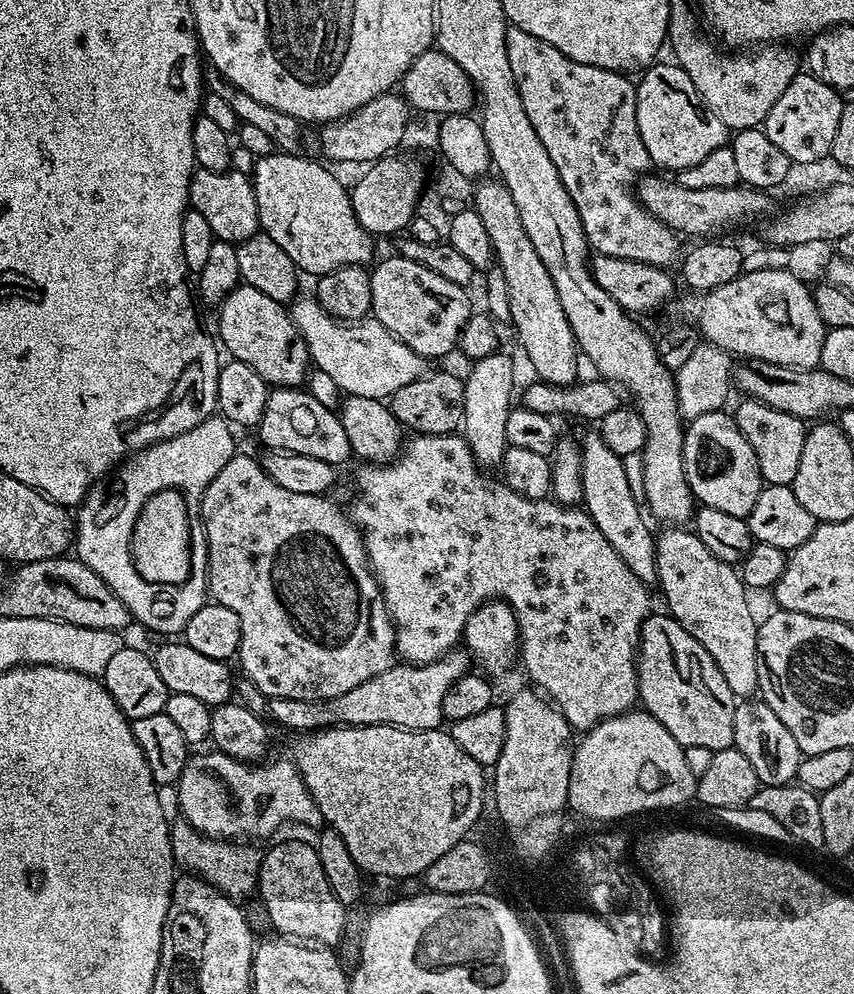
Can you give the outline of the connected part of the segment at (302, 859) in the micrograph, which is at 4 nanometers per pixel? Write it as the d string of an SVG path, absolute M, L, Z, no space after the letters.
M284 840L265 851L260 857L260 878L258 896L264 899L264 912L268 920L277 928L284 938L295 938L300 942L315 942L320 946L336 946L344 932L346 905L334 898L334 890L330 890L330 882L326 882L326 874L322 874L322 862L318 862L318 854L311 843L304 840Z

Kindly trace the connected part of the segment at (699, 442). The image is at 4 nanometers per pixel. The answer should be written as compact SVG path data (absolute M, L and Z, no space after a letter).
M727 411L702 414L687 421L684 430L684 473L693 497L703 507L723 510L726 514L748 517L758 502L758 494L766 487L758 470L754 446L746 442L746 434L736 425L735 415Z

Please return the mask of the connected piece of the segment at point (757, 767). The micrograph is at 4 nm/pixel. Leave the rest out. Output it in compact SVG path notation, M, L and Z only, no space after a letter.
M744 698L734 710L734 747L746 754L750 766L754 766L754 774L758 774L761 785L791 784L796 780L796 771L802 759L798 742L794 742L794 734L782 726L778 714L770 710L766 701L759 698Z

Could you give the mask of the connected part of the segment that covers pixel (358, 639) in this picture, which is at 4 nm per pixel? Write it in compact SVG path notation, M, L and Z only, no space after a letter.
M237 454L230 458L230 462L226 462L226 466L222 466L222 470L218 470L218 474L214 474L214 482L210 482L210 486L206 486L206 490L202 494L202 502L200 503L200 517L204 520L204 533L208 539L208 591L211 599L217 604L226 606L226 610L234 610L234 614L238 614L238 622L240 623L240 651L238 653L238 661L240 660L240 668L245 677L250 682L254 682L257 686L257 693L264 698L286 698L287 700L333 700L338 698L338 694L346 694L346 690L354 690L356 686L362 686L362 682L370 682L370 678L374 678L378 674L382 674L386 670L390 670L392 665L397 663L396 654L396 628L392 624L392 615L388 612L388 607L384 601L384 595L380 593L380 583L376 580L376 575L372 573L372 567L368 565L368 555L364 549L364 537L360 534L360 529L352 523L352 517L347 511L344 512L336 504L328 501L327 495L315 496L314 494L294 494L294 490L286 490L286 486L278 486L278 482L274 482L274 478L270 478L270 474L266 474L266 470L260 465L259 459L254 455L243 456Z

